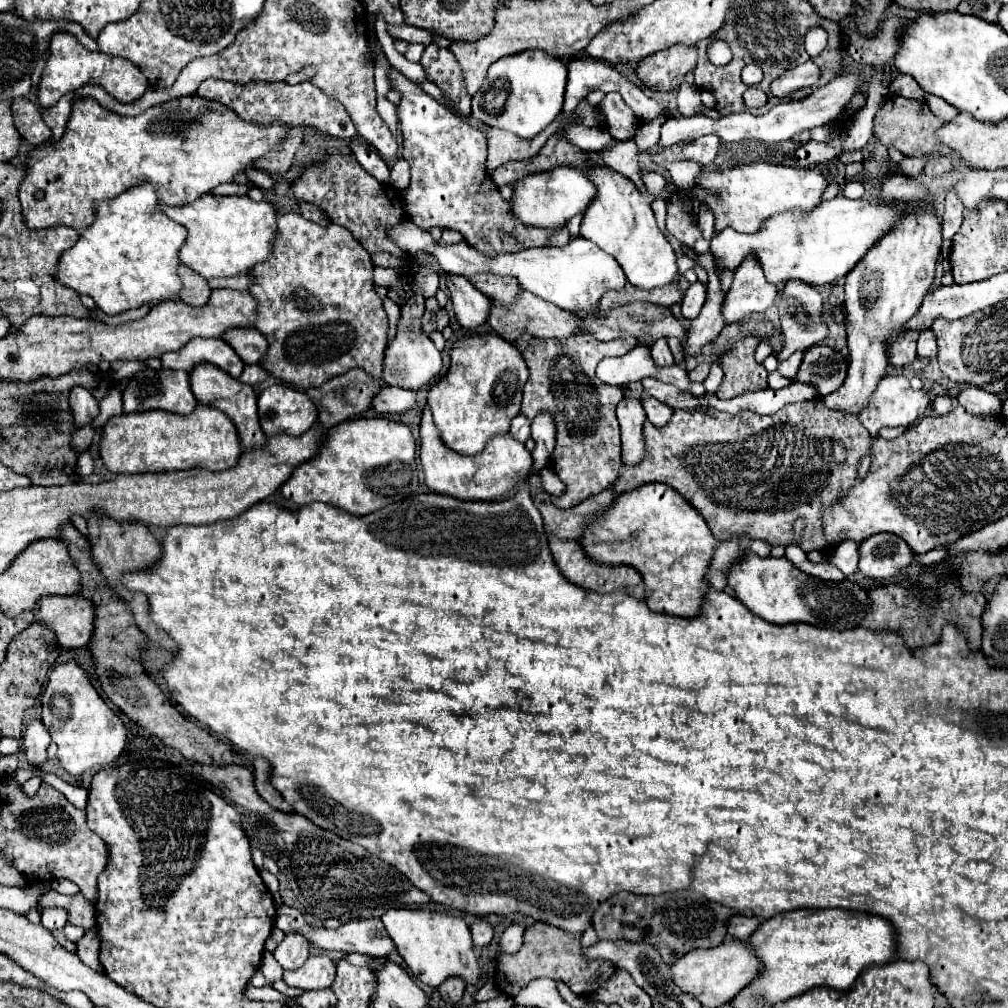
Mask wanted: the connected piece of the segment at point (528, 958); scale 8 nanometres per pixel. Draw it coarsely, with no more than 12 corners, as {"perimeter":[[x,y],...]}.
{"perimeter":[[525,929],[517,953],[497,955],[495,983],[515,997],[531,979],[561,979],[593,995],[615,965],[581,957],[581,933]]}

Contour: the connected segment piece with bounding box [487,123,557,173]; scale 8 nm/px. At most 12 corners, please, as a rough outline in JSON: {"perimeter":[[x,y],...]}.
{"perimeter":[[551,123],[533,141],[513,133],[489,129],[487,169],[493,173],[509,159],[533,157],[551,129]]}

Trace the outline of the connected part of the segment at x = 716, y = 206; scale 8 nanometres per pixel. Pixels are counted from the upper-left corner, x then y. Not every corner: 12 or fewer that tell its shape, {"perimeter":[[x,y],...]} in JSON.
{"perimeter":[[763,161],[703,171],[717,233],[757,233],[809,215],[829,185],[819,169]]}

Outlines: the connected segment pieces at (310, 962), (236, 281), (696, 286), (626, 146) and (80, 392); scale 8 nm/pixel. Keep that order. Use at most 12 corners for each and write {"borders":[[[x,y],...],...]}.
{"borders":[[[313,955],[283,973],[287,985],[305,991],[331,987],[335,961]],[[249,273],[211,281],[211,287],[249,289]],[[693,283],[683,297],[681,313],[697,317],[707,299],[705,285]],[[633,139],[601,153],[613,171],[629,177],[643,195]],[[85,387],[71,389],[75,427],[99,415],[99,401]]]}

